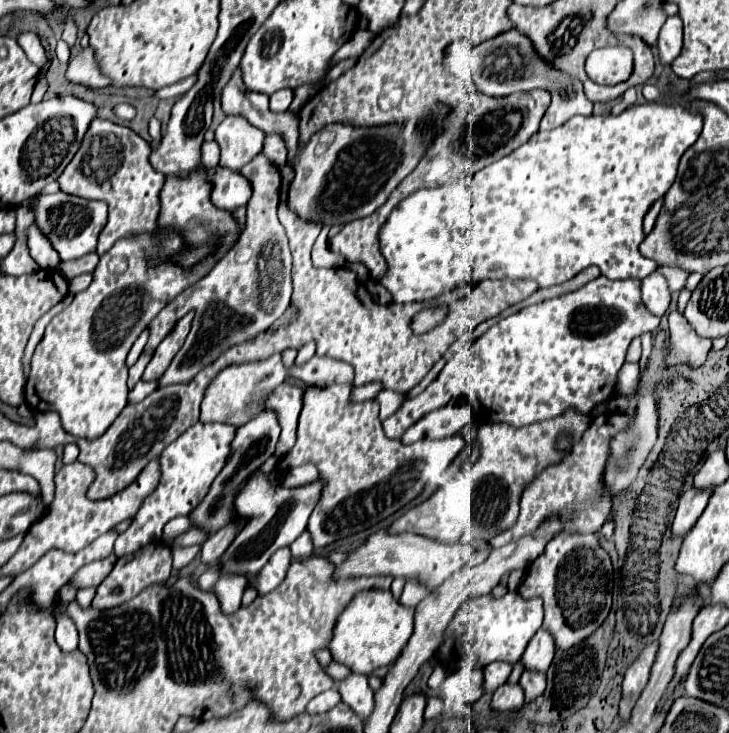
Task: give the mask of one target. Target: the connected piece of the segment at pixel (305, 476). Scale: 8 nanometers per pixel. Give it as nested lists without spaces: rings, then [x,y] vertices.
[[[300,465],[300,467],[294,467],[286,473],[286,478],[283,483],[283,487],[302,487],[302,485],[308,485],[312,481],[318,479],[318,469],[314,465]]]

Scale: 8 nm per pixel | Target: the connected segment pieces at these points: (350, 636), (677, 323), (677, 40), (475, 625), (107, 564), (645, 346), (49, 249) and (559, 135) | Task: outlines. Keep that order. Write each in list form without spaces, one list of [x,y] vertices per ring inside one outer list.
[[[362,591],[350,601],[346,611],[336,621],[330,653],[334,661],[352,667],[354,673],[370,675],[378,667],[390,667],[398,659],[412,637],[412,627],[414,609],[398,603],[390,591]]]
[[[678,311],[668,313],[668,323],[670,323],[670,355],[668,355],[668,365],[678,363],[678,351],[698,367],[698,363],[704,361],[706,353],[712,347],[710,339],[702,339],[696,335],[695,330]]]
[[[678,15],[668,17],[658,37],[658,57],[664,65],[670,65],[682,51],[682,19]]]
[[[510,591],[500,599],[494,599],[492,595],[468,599],[456,611],[452,623],[444,633],[444,643],[434,657],[448,671],[454,671],[464,665],[482,669],[492,661],[516,663],[524,653],[528,641],[542,627],[542,621],[544,621],[544,607],[540,599],[522,599],[518,593]]]
[[[108,555],[106,559],[88,563],[82,569],[78,569],[76,575],[72,575],[72,579],[68,583],[76,583],[76,589],[78,591],[80,589],[86,589],[86,587],[98,587],[100,581],[112,571],[114,561],[116,561],[116,557],[114,555]]]
[[[642,333],[642,335],[640,335],[640,339],[642,339],[642,359],[640,359],[640,367],[644,369],[644,367],[646,367],[648,357],[650,357],[650,351],[652,351],[654,337],[652,337],[652,333]]]
[[[32,225],[28,229],[28,247],[30,247],[30,255],[34,257],[38,267],[42,267],[42,269],[56,269],[60,265],[60,257],[56,253],[56,249],[40,233],[40,229],[36,225]]]
[[[644,103],[644,105],[636,105],[636,107],[632,105],[626,111],[622,111],[620,115],[608,115],[604,119],[596,117],[596,115],[590,115],[590,117],[576,115],[552,131],[538,131],[522,147],[518,147],[510,155],[502,157],[500,161],[480,169],[478,173],[464,177],[456,183],[414,191],[412,195],[402,199],[402,203],[398,203],[392,209],[392,213],[388,215],[388,219],[382,223],[380,231],[378,231],[380,253],[386,259],[386,271],[378,279],[370,277],[370,281],[384,285],[392,293],[392,299],[396,303],[410,303],[410,301],[428,301],[432,297],[438,297],[440,293],[452,289],[458,283],[478,283],[484,279],[502,279],[502,281],[506,281],[506,279],[508,281],[534,279],[540,287],[552,287],[552,285],[572,279],[574,275],[578,275],[582,269],[586,269],[590,265],[598,265],[600,271],[608,279],[644,279],[646,275],[650,275],[656,269],[656,261],[642,257],[638,251],[638,245],[644,239],[642,219],[644,219],[646,211],[650,209],[650,205],[670,189],[670,185],[676,177],[676,167],[678,167],[682,153],[698,139],[700,131],[702,131],[702,117],[698,113],[690,113],[688,107],[682,107],[682,105],[674,107],[674,105],[658,105],[658,103]]]

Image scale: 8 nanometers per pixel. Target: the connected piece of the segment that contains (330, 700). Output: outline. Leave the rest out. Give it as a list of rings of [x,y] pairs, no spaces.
[[[320,693],[320,695],[316,695],[310,703],[308,703],[308,707],[306,707],[306,713],[310,713],[310,715],[316,715],[316,713],[324,713],[324,711],[330,711],[336,703],[340,703],[340,695],[324,695],[324,693]]]

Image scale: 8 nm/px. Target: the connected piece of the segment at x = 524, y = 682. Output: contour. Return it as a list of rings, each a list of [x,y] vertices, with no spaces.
[[[524,671],[522,677],[520,677],[520,687],[524,689],[526,703],[532,703],[536,697],[540,697],[540,695],[544,693],[544,687],[546,687],[546,675],[544,675],[544,673]]]

